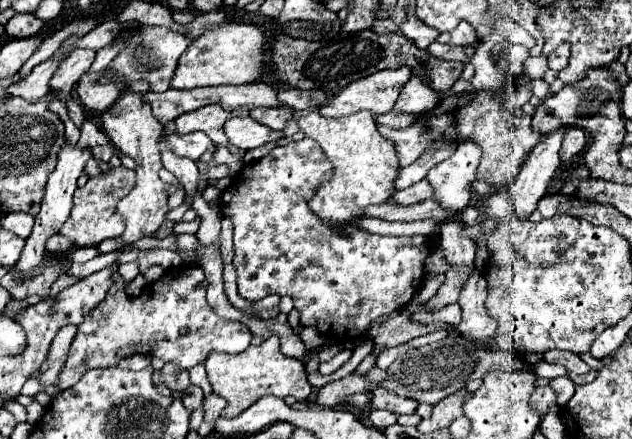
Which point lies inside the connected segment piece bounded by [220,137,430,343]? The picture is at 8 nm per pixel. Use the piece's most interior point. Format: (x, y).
(341, 281)

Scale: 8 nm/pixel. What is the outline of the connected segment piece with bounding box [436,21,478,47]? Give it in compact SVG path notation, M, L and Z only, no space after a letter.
M460 21L454 31L440 33L440 37L438 37L436 41L438 41L438 43L450 43L450 45L466 47L466 45L478 43L478 37L476 37L476 31L472 29L472 25L468 25L466 21Z

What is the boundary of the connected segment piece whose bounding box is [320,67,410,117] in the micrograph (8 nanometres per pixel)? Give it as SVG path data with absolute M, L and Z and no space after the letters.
M390 69L378 71L370 77L354 81L338 95L328 99L324 107L320 107L320 115L324 117L346 117L358 111L370 111L374 117L390 113L402 87L410 81L410 69Z

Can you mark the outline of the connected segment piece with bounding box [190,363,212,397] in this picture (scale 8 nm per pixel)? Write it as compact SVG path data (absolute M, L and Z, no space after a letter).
M202 363L196 365L196 367L190 371L190 379L192 379L194 385L198 385L198 387L204 391L204 397L208 397L208 395L212 393L212 385L210 385L210 381L208 381L208 377L206 377L206 371L204 371L204 365L202 365Z

